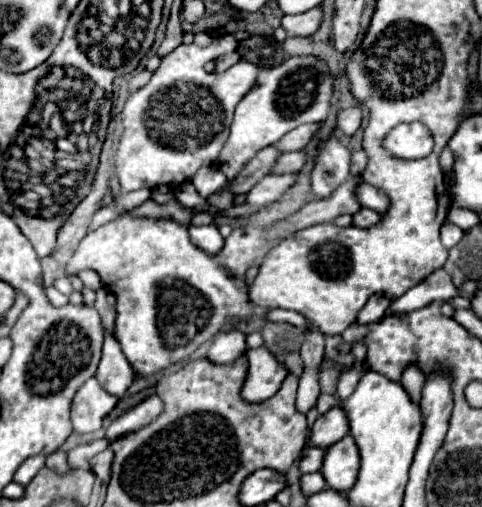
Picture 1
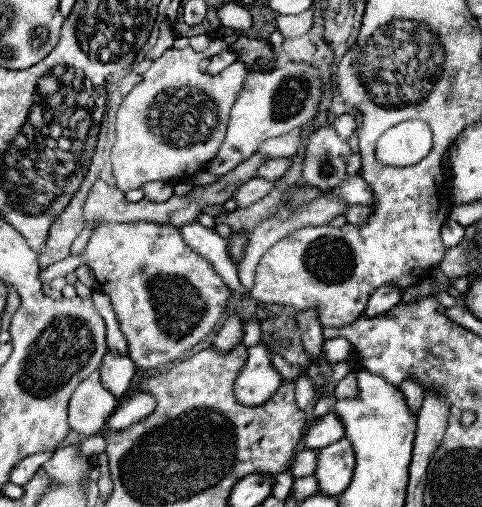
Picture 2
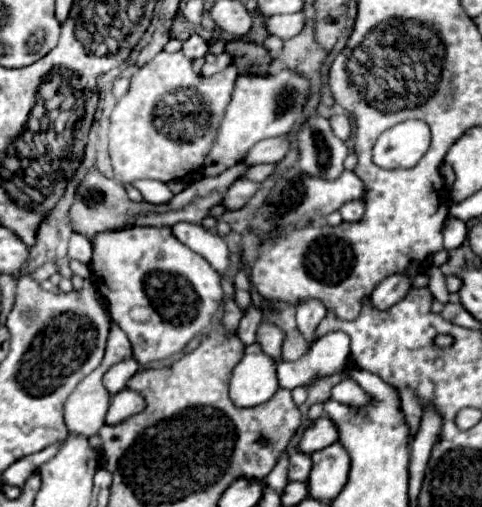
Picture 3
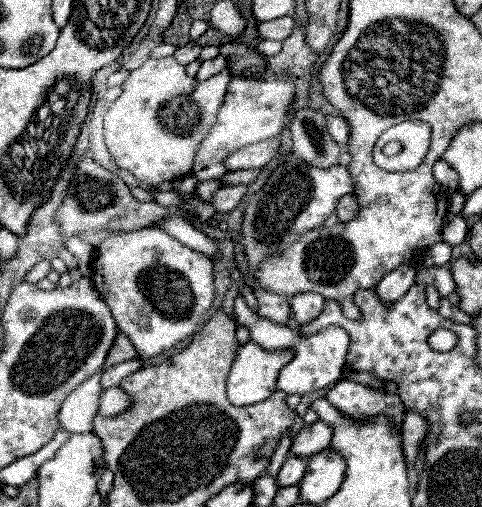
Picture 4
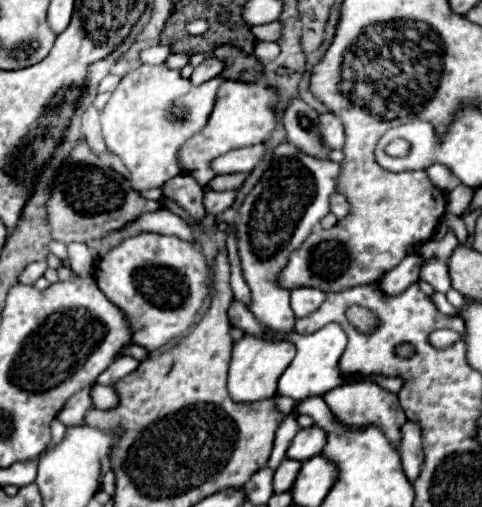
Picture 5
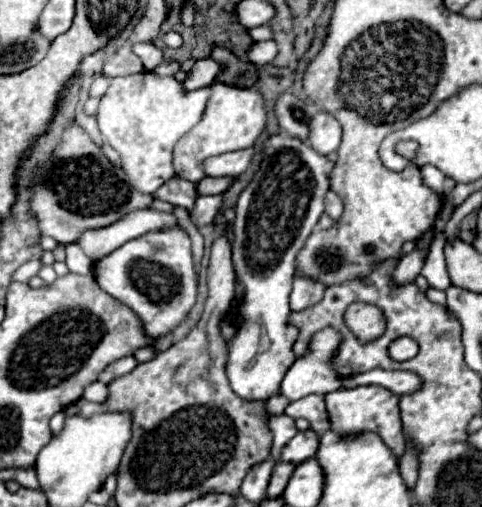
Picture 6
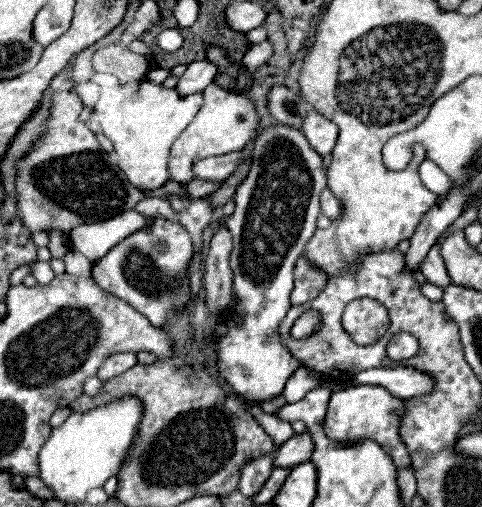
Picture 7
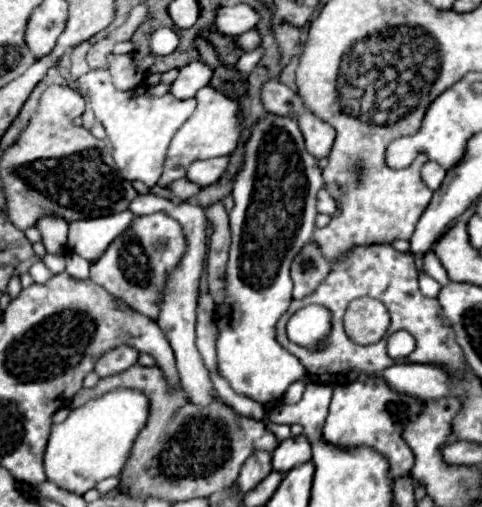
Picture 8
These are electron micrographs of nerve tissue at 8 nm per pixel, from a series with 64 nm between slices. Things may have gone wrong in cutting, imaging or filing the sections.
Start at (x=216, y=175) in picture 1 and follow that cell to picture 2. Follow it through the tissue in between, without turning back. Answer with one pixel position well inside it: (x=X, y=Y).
(x=203, y=178)

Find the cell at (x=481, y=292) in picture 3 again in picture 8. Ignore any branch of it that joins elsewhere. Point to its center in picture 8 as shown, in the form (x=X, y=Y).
(x=464, y=264)

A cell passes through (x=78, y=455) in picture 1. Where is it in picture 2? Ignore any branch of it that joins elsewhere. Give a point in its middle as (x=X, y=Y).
(x=96, y=445)

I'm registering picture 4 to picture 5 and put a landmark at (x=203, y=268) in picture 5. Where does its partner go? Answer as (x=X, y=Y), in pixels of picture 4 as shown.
(x=203, y=268)

